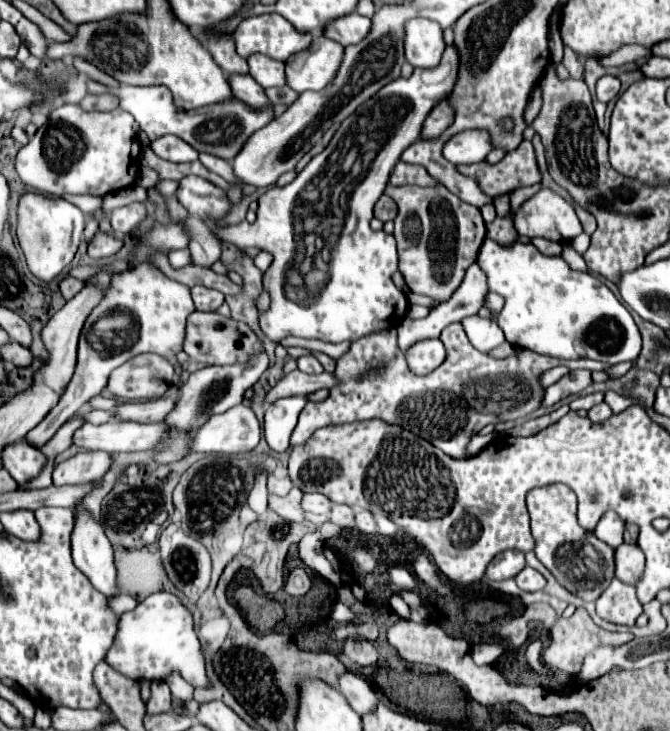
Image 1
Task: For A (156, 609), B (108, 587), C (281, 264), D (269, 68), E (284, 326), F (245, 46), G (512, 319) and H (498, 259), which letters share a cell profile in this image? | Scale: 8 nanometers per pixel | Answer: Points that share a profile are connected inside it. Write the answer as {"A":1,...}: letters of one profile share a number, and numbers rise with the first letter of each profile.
{"A":1,"B":2,"C":3,"D":4,"E":3,"F":5,"G":6,"H":6}

